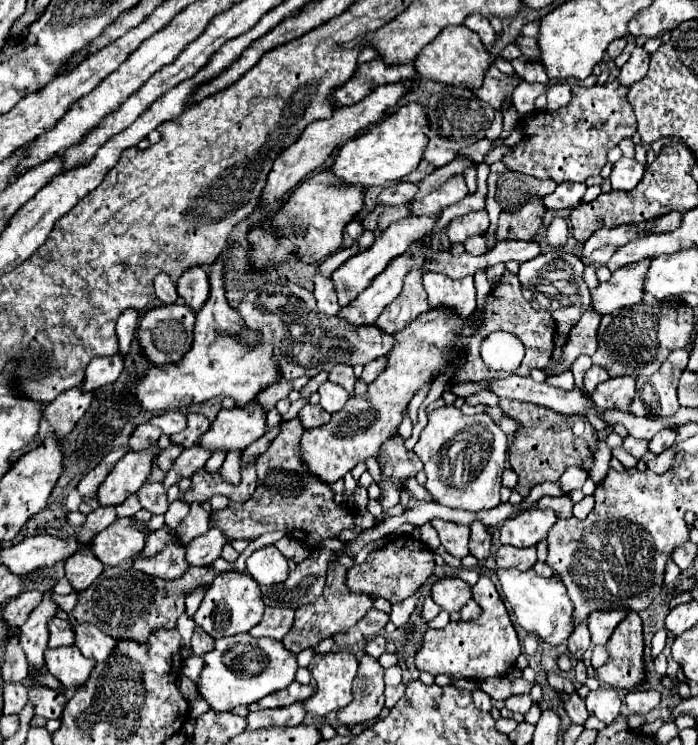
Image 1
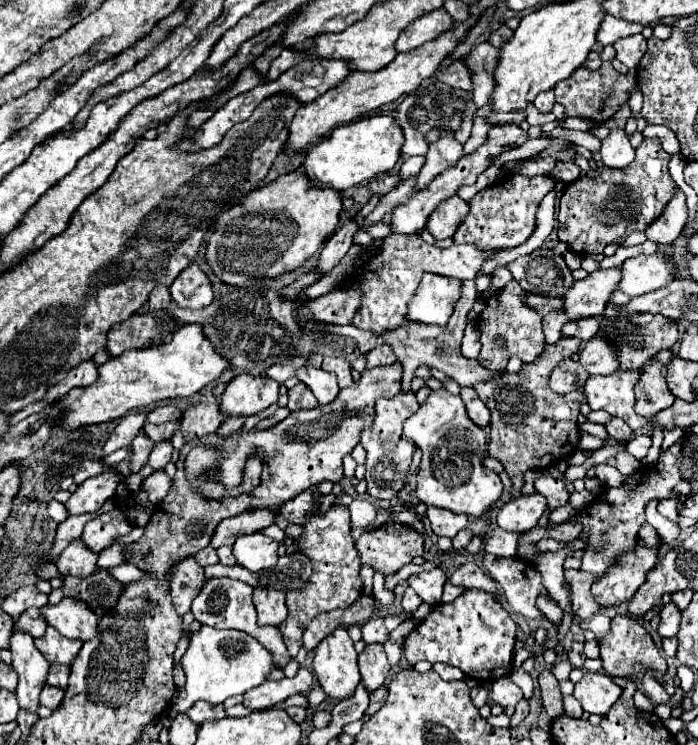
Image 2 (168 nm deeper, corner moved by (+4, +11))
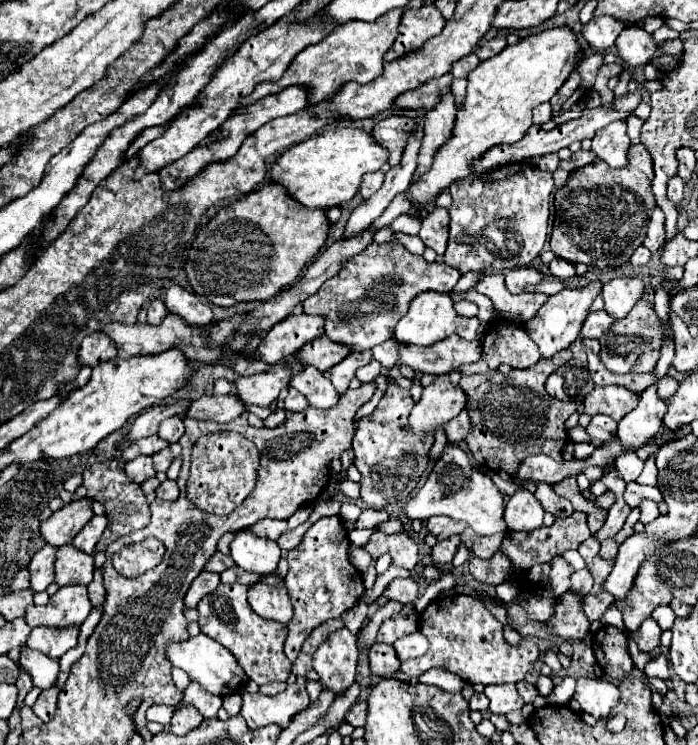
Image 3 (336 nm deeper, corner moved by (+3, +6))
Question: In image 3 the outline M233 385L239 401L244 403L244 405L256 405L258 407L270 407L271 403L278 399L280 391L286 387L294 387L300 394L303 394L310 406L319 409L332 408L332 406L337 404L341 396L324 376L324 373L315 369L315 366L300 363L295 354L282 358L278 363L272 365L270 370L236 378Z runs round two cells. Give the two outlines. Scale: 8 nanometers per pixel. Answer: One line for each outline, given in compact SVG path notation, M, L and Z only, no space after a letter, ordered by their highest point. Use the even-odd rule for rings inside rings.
M290 354L272 365L270 370L236 378L233 382L234 390L244 405L270 407L278 399L280 391L290 387L294 374L304 369L305 363L300 363L295 354Z
M306 365L304 371L294 374L290 387L294 387L300 394L303 394L310 406L319 409L332 408L341 396L324 373L312 365Z

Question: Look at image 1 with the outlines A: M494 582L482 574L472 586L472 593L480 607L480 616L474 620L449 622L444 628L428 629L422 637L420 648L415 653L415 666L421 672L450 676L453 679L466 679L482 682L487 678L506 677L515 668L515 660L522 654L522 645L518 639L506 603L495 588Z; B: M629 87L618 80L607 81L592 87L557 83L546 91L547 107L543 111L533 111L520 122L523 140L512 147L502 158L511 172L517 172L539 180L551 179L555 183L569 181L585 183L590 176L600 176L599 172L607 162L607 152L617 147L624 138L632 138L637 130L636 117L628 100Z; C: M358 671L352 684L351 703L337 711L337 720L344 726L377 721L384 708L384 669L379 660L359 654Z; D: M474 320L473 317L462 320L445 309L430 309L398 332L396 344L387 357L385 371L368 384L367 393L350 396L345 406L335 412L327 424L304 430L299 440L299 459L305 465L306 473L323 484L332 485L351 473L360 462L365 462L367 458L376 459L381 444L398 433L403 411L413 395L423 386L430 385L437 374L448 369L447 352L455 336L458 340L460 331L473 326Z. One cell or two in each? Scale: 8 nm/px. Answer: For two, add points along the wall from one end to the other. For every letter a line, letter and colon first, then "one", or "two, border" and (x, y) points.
A: one
B: two, border (571, 85), (570, 99), (563, 107), (554, 111), (544, 110)
C: one
D: one

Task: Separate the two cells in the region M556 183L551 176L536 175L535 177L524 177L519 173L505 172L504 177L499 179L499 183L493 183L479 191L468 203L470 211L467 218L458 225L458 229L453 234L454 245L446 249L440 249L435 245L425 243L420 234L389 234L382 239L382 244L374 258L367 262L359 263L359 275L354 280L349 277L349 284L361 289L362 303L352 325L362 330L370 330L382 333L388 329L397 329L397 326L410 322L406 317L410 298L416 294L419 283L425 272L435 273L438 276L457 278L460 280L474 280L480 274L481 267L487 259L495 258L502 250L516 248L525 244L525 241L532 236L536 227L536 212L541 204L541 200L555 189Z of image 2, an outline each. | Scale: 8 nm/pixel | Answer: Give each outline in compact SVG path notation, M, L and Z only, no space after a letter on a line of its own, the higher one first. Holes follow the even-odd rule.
M505 172L499 183L485 187L468 202L469 215L453 234L454 244L472 244L482 251L502 251L525 244L536 227L536 212L541 200L555 189L555 185L551 176L524 177Z
M417 233L389 234L387 238L382 239L374 258L359 263L357 278L354 280L349 277L349 284L362 292L361 307L355 313L352 325L376 333L397 329L397 326L410 322L406 317L408 303L416 294L425 272L460 280L474 280L487 259L495 258L500 252L498 249L482 251L472 244L454 244L452 247L440 249L425 243L423 237Z

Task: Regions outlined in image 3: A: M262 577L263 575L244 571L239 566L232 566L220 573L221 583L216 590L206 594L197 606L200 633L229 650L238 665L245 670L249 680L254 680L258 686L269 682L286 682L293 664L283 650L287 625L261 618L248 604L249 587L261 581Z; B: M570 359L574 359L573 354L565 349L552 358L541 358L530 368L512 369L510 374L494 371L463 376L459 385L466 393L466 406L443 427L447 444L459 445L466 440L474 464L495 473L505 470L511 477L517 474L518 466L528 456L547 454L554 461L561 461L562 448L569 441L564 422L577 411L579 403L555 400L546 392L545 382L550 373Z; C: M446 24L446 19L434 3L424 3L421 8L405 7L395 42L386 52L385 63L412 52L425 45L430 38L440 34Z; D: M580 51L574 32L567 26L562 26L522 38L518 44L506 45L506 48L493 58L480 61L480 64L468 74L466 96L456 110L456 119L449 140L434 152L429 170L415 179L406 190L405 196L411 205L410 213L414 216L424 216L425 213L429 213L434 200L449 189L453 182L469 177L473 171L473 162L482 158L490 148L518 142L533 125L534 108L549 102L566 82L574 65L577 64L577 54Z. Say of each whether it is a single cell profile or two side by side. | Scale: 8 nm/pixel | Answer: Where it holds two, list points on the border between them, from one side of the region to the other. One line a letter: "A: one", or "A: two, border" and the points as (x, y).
A: two, border (221, 583), (242, 583), (248, 587)
B: two, border (465, 410), (468, 412), (471, 424), (465, 439)
C: one
D: one

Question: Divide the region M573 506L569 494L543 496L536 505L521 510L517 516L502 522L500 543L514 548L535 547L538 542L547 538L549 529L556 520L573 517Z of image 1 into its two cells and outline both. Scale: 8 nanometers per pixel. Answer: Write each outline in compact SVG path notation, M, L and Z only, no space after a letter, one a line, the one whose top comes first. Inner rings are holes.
M564 494L563 496L543 496L536 503L536 506L541 509L551 509L555 512L558 519L568 519L573 517L573 506L574 503L569 494Z
M533 505L502 522L500 543L514 548L535 547L538 542L547 538L549 529L556 520L558 516L553 510Z

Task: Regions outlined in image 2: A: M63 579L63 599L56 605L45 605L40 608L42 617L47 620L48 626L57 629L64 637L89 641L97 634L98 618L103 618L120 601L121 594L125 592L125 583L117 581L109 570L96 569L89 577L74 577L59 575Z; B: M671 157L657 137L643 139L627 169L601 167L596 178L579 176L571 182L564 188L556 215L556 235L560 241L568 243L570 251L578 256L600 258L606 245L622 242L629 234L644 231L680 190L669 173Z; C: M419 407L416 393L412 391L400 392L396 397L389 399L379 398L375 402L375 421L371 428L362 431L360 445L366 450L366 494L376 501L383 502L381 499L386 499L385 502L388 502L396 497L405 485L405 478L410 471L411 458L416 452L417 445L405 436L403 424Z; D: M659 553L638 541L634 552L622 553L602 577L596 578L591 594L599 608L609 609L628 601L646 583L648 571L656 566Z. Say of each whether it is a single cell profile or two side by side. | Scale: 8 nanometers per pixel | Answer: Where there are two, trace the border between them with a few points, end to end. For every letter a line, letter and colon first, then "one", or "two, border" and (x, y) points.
A: two, border (64, 596), (81, 600), (97, 618)
B: one
C: one
D: one

